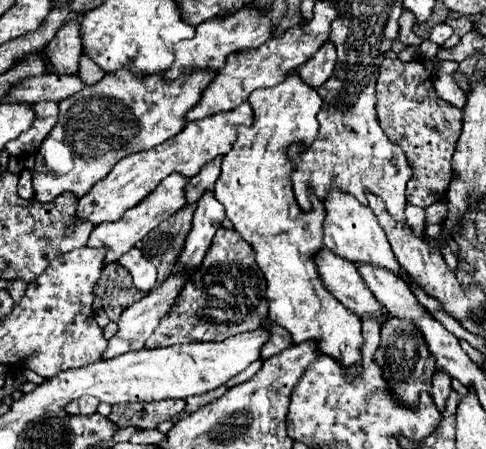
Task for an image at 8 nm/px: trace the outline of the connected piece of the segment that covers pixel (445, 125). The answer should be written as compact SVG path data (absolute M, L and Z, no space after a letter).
M387 52L385 60L381 62L379 68L379 78L377 78L377 114L379 114L379 124L385 130L385 134L391 138L391 142L399 144L403 152L407 154L407 160L413 168L413 176L409 178L409 188L407 188L407 202L419 208L427 208L439 200L445 198L447 186L451 180L451 158L455 152L455 144L461 134L461 120L463 112L445 100L441 100L435 90L433 90L433 72L427 70L427 66L421 60L411 60L411 62L401 62L395 52Z

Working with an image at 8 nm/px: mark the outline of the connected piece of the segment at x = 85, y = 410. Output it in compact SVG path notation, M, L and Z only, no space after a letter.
M83 396L83 398L79 398L77 402L79 402L79 412L81 412L81 414L95 414L97 404L99 404L99 400L95 400L95 398L91 398L91 396Z

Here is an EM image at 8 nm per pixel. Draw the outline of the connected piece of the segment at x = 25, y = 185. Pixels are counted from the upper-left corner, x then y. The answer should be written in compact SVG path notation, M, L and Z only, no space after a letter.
M23 170L19 176L19 194L21 198L33 198L33 186L31 186L31 172Z

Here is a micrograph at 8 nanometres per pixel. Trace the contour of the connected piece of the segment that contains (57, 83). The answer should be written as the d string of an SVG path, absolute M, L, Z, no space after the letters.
M55 74L31 76L31 80L23 80L19 88L11 88L11 96L7 96L7 102L9 104L17 104L17 102L37 104L43 100L61 102L73 96L75 92L79 92L79 88L85 88L85 84L79 80L77 74L73 76L55 76Z

